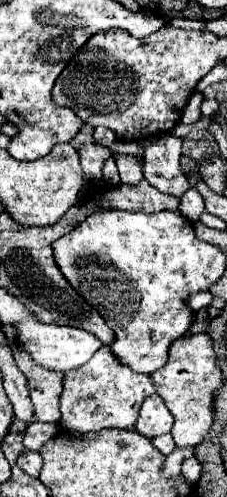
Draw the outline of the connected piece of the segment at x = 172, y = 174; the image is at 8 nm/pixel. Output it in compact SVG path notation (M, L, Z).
M167 133L157 141L141 139L139 145L143 147L145 179L159 191L181 197L189 189L189 183L179 167L181 139Z

